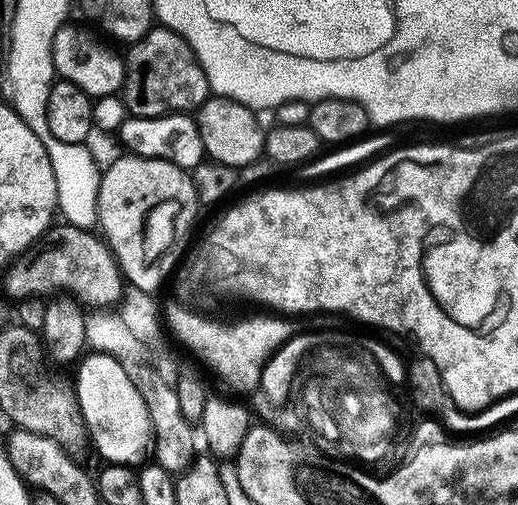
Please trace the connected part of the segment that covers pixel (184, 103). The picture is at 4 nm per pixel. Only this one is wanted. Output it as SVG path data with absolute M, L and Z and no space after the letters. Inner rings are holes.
M152 27L125 53L126 73L121 90L127 112L132 117L167 117L170 113L190 114L207 102L207 76L194 51L172 29Z

